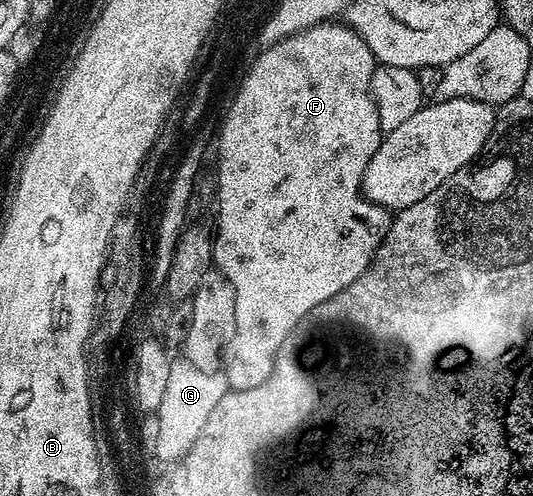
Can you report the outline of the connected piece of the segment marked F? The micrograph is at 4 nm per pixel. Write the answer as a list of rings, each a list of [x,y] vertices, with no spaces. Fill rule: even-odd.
[[[321,21],[318,26],[308,27],[307,33],[293,40],[284,38],[274,46],[263,48],[249,62],[245,70],[246,78],[222,121],[222,134],[218,133],[218,230],[213,230],[214,265],[217,272],[223,273],[232,283],[232,291],[236,291],[236,327],[224,354],[224,372],[231,390],[251,389],[268,379],[274,369],[274,362],[279,356],[278,348],[284,345],[294,331],[294,326],[303,321],[312,310],[320,307],[332,295],[344,291],[356,279],[360,279],[367,267],[372,263],[376,251],[381,247],[390,227],[391,214],[383,205],[370,201],[362,192],[364,171],[376,155],[384,136],[380,127],[380,119],[376,111],[374,96],[370,94],[372,75],[376,68],[374,52],[364,43],[362,36],[348,25],[336,21]]]

